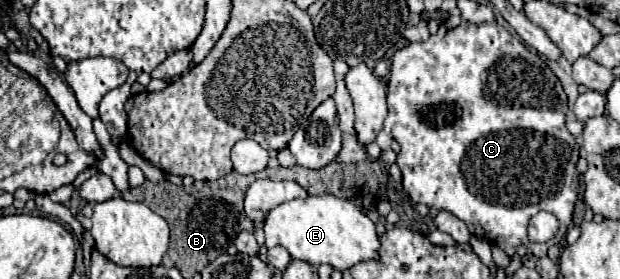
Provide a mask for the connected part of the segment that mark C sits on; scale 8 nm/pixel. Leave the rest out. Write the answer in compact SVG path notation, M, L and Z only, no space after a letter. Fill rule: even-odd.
M461 21L457 27L445 27L445 23L443 23L441 29L435 35L431 35L427 41L409 43L405 49L401 49L393 55L393 65L391 65L391 73L389 73L389 81L387 81L387 103L389 103L389 115L385 121L385 129L389 129L393 139L401 145L401 151L397 153L397 165L403 173L403 189L407 191L407 195L413 203L425 203L429 207L437 207L439 211L453 213L455 217L465 221L465 225L469 227L469 231L475 237L483 237L485 241L501 247L507 255L515 255L519 245L529 245L529 249L533 251L535 257L545 257L547 249L551 245L559 245L559 241L565 237L565 233L571 225L573 209L575 209L577 195L579 195L581 175L577 171L577 159L579 159L581 147L579 147L577 139L565 127L567 95L563 93L563 87L561 87L559 79L555 77L555 73L547 67L547 63L537 53L531 53L521 41L513 39L511 33L507 29L503 29L501 25L497 25L495 21L481 23L481 25ZM555 139L561 141L561 149L553 147ZM539 211L553 213L559 219L559 231L551 241L531 245L527 239L527 225L529 225L529 219Z

